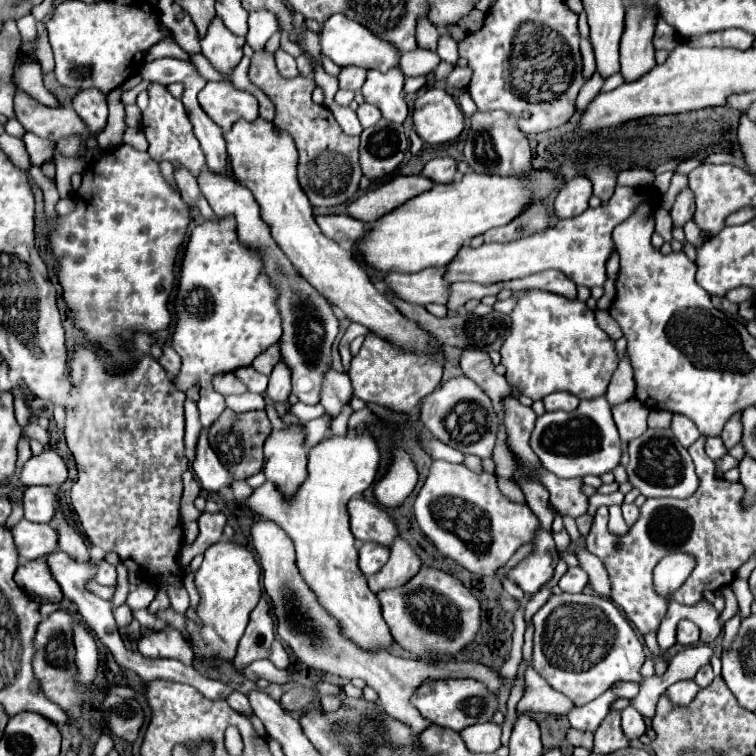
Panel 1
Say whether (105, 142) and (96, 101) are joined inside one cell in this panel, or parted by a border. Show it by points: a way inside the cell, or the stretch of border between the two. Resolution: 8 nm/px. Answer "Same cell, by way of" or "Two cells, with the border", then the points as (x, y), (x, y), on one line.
Two cells, with the border (97, 137), (97, 135), (101, 131), (103, 131), (103, 129), (105, 129), (109, 118), (107, 95)

